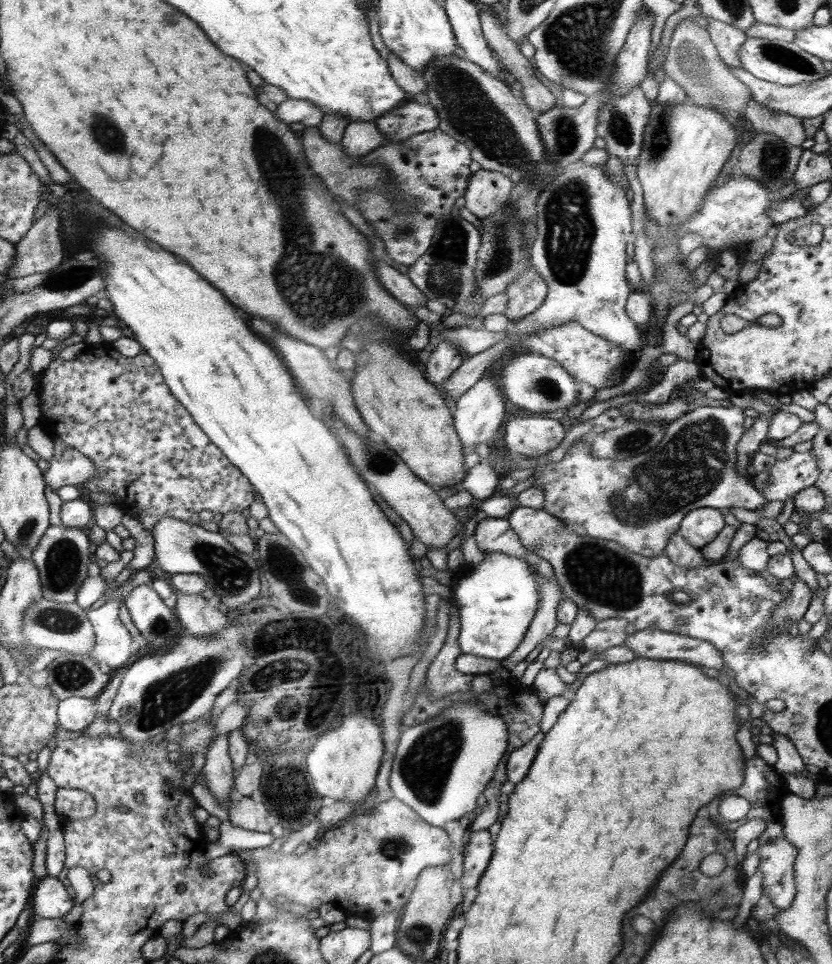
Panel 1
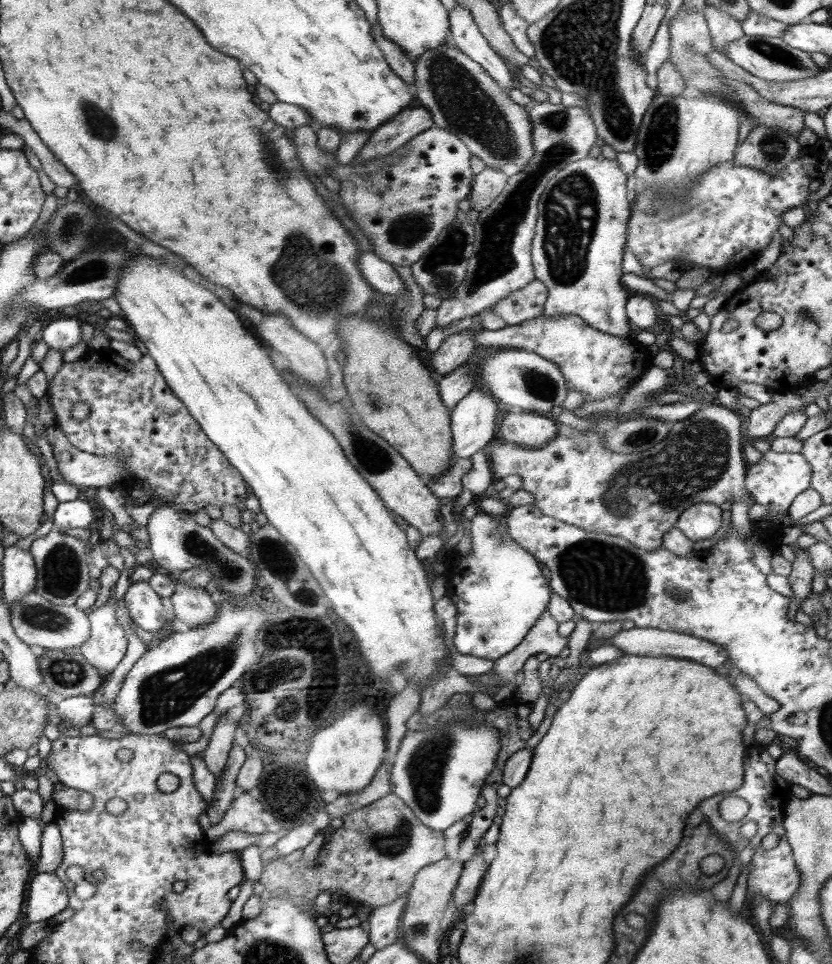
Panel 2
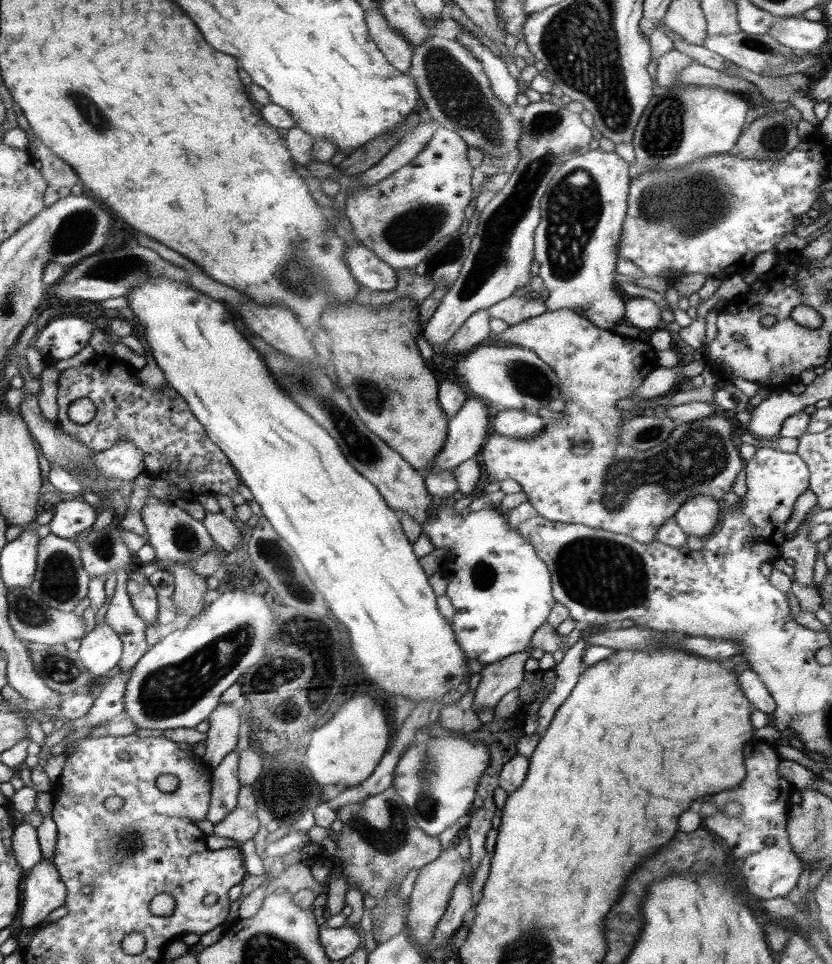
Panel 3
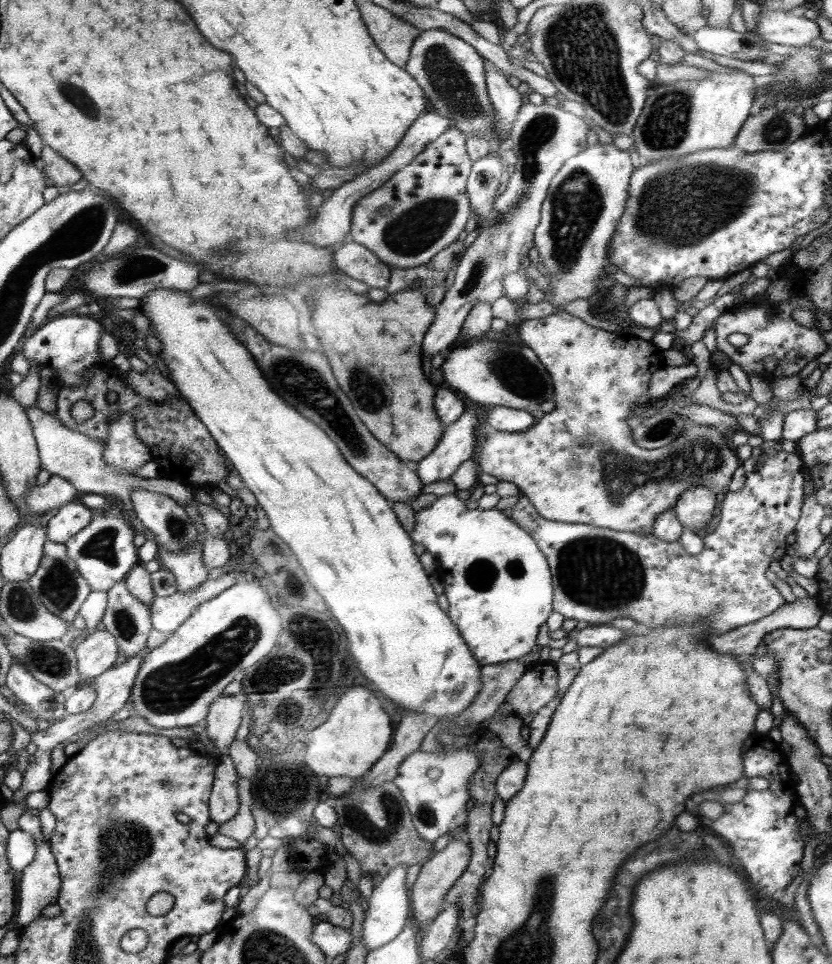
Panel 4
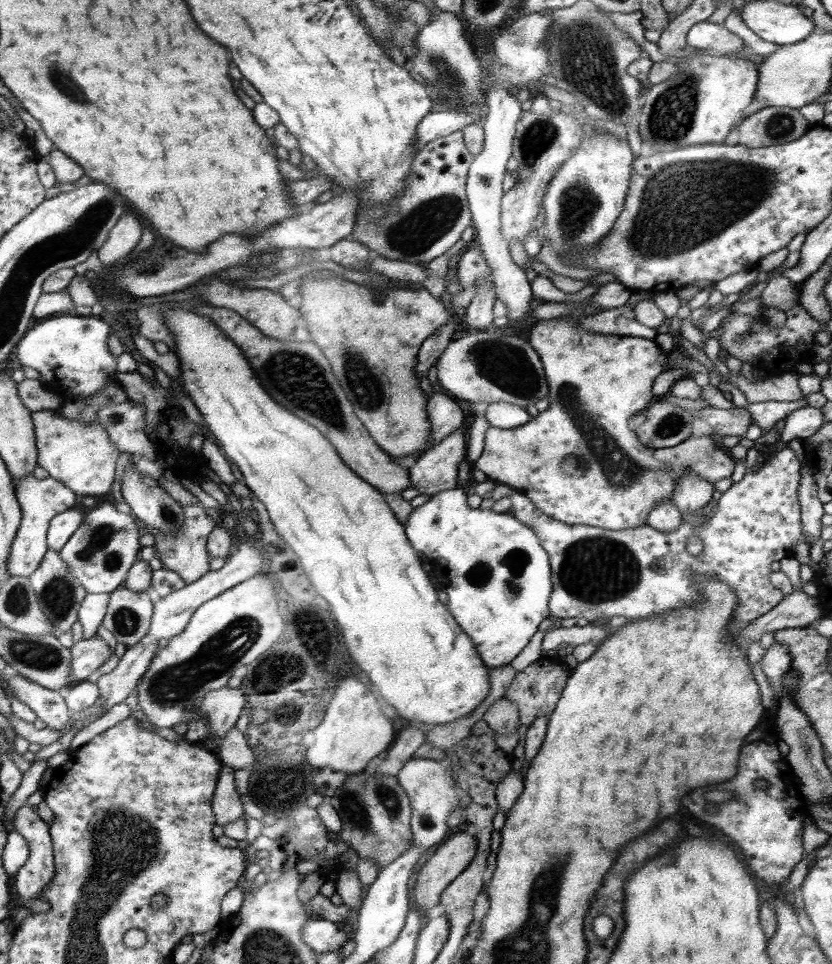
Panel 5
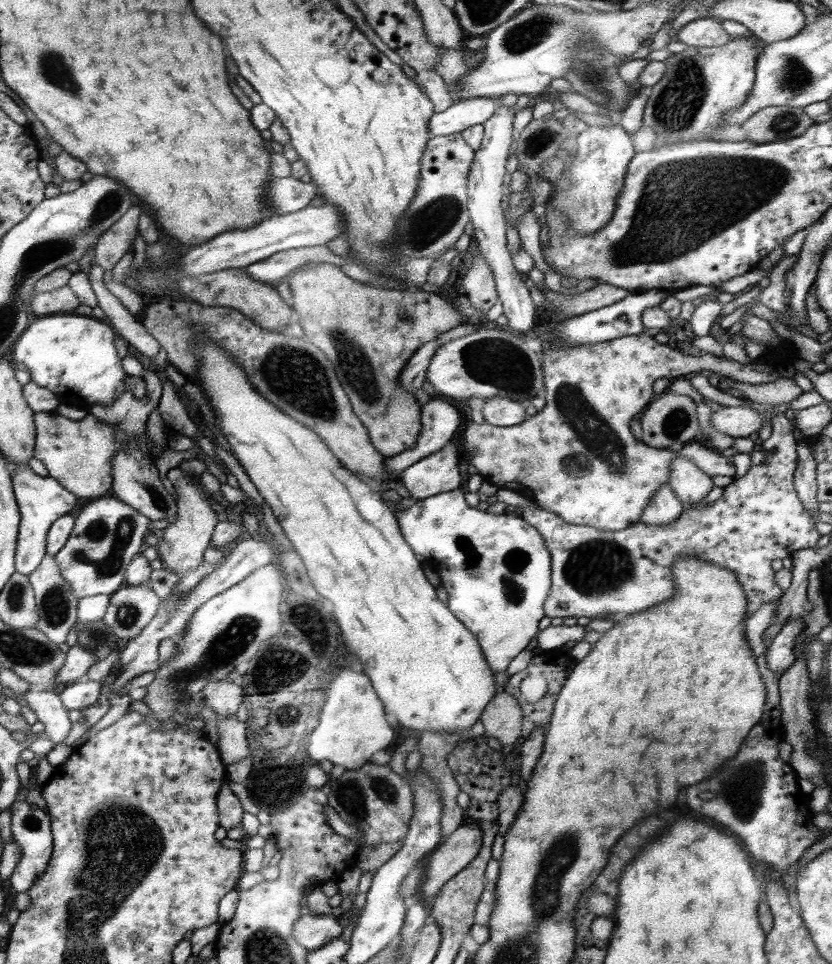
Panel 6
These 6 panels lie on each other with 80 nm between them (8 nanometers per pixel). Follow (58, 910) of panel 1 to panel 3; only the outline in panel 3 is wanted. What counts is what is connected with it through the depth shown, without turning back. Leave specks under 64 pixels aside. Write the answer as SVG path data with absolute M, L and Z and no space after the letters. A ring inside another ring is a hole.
M49 858L41 859L24 878L24 900L21 903L22 928L36 927L52 911L62 907L66 899L66 886Z

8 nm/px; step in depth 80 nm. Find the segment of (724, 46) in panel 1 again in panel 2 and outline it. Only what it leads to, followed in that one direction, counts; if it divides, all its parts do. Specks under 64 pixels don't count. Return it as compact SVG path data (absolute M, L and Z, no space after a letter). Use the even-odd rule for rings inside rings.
M707 2L703 13L709 26L713 50L724 54L722 47L726 43L740 39L744 34L741 21L732 18L727 12L716 8L713 4L707 4Z

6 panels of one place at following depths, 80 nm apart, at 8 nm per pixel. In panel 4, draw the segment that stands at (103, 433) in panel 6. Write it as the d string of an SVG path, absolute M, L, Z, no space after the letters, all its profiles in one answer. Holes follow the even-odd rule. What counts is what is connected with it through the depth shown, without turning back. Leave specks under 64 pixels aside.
M26 408L26 415L30 419L33 434L37 442L39 451L40 468L46 470L50 475L62 476L71 482L82 496L85 494L109 494L119 496L122 499L122 508L132 509L130 493L137 488L143 488L150 492L164 494L175 500L178 504L191 504L198 510L206 527L206 536L222 537L230 530L228 528L231 519L226 517L215 507L200 503L194 499L193 489L182 484L178 479L169 479L168 477L156 477L153 479L143 479L131 474L123 475L119 473L110 463L104 461L104 450L106 444L103 441L94 441L90 437L68 429L54 415L50 415L44 410L36 408Z

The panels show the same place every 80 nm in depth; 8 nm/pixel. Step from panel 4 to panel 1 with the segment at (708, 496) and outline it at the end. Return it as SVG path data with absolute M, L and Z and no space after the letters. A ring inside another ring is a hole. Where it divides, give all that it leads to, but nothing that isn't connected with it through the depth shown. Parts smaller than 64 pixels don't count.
M709 506L691 510L682 518L678 533L692 546L701 550L726 527L723 513L723 510Z

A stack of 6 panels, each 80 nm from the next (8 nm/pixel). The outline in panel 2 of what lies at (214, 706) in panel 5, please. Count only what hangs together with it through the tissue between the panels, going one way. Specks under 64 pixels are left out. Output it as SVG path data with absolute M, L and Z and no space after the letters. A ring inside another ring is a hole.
M223 712L217 720L202 760L215 778L221 778L223 775L230 749L234 744L234 731L237 726L238 722L229 720L227 712Z

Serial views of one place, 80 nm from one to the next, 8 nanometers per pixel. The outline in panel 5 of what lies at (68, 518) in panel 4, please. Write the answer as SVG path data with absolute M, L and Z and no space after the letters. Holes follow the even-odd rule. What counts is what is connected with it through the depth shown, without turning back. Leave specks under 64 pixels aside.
M74 507L54 515L47 532L47 546L59 552L82 525L84 515Z

